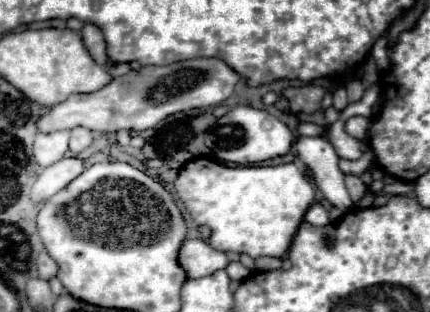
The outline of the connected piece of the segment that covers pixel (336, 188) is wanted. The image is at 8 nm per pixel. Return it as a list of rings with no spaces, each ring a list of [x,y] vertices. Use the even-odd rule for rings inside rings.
[[[299,137],[297,157],[311,169],[317,187],[323,191],[325,199],[339,207],[343,213],[353,209],[353,201],[345,189],[343,173],[339,169],[339,155],[333,145],[323,137]]]

